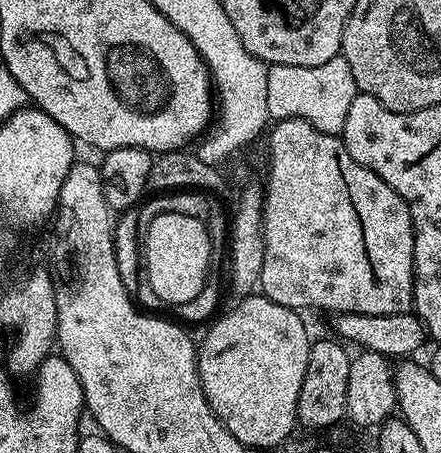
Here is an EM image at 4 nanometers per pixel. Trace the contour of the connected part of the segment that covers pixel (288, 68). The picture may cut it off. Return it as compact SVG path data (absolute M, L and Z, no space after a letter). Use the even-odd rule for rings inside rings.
M343 54L334 56L326 65L310 65L295 67L294 65L271 65L268 69L268 88L266 97L270 104L270 115L273 120L305 119L314 129L323 135L340 135L346 125L346 113L350 113L350 101L358 94L354 73L350 73L350 65Z

